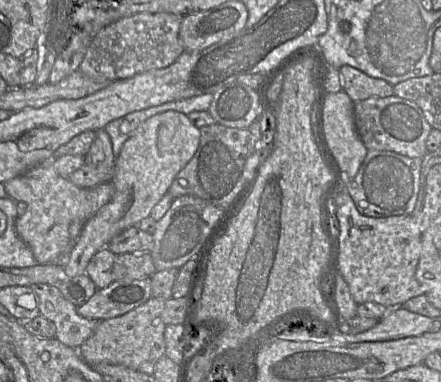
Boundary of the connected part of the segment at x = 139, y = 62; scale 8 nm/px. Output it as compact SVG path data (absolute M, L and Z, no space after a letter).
M141 12L109 24L92 39L79 70L94 81L116 81L168 67L185 51L179 39L182 18L173 13Z

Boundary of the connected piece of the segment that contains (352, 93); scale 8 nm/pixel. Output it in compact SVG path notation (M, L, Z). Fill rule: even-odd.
M344 65L339 69L343 80L343 90L353 102L370 97L389 97L394 95L393 86L380 78L373 78L364 72Z

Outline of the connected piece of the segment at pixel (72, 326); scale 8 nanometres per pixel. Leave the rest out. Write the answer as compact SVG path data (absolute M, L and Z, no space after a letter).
M39 283L31 287L39 298L40 315L55 326L55 338L68 347L78 349L100 321L80 316L77 307L64 298L58 285Z

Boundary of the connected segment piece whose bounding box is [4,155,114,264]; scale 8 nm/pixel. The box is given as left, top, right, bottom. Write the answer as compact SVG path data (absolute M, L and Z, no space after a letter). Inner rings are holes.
M56 156L44 160L21 175L4 183L5 190L15 202L25 202L27 209L15 222L18 236L30 247L37 264L58 262L66 253L73 249L84 225L112 198L114 185L105 182L93 188L80 188L68 178L61 177L54 168Z

